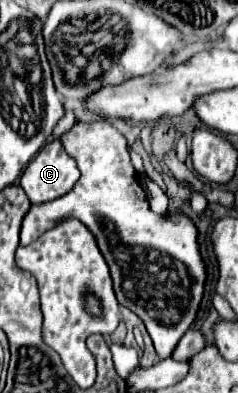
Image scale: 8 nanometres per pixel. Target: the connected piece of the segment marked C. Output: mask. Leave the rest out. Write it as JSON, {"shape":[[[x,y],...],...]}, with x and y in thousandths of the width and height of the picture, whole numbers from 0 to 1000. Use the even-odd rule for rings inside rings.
{"shape":[[[214,356],[113,417],[88,448],[88,478],[130,519],[181,519],[273,499],[332,448],[315,407],[273,387],[248,356]]]}

